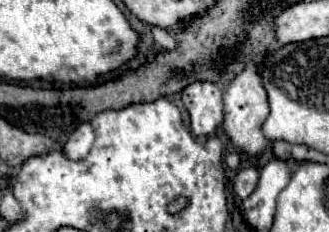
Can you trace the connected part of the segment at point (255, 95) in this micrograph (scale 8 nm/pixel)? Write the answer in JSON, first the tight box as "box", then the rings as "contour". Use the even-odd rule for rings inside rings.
{"box":[221,65,269,155],"contour":[[[249,65],[247,69],[243,69],[243,73],[235,77],[235,81],[231,81],[229,89],[223,93],[223,111],[225,111],[225,119],[221,127],[229,137],[229,141],[247,155],[259,155],[269,143],[261,131],[261,125],[269,113],[269,101],[259,81],[259,65]]]}

